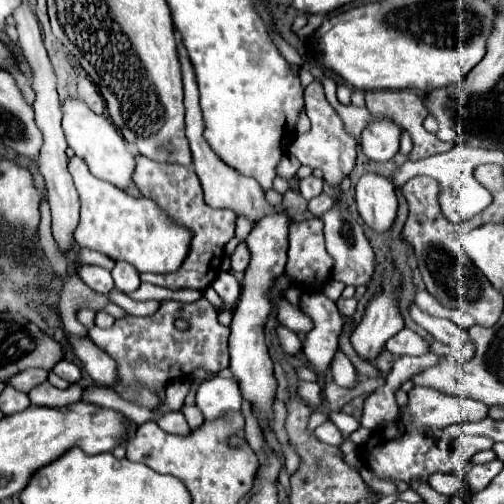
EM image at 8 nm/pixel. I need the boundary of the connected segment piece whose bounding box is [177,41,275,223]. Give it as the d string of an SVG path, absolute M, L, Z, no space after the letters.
M177 43L177 51L179 51L179 61L181 61L181 69L183 69L183 85L185 85L185 123L187 123L187 139L189 139L189 147L193 153L193 167L195 173L203 185L205 191L205 203L213 209L231 209L237 217L247 217L251 223L257 223L259 219L263 219L265 215L275 213L275 207L267 203L265 199L265 191L261 189L261 185L245 175L239 175L237 171L233 171L231 167L227 167L213 151L211 147L207 147L207 141L203 139L203 115L201 115L201 107L199 107L199 89L195 83L195 73L191 67L191 61L187 57L187 51L183 47L183 43Z

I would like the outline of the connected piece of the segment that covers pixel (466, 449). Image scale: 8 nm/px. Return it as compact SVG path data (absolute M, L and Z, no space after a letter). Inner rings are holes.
M461 435L461 437L457 439L457 451L459 451L465 459L471 459L477 451L481 451L481 449L491 449L491 447L493 447L493 439L481 437L481 435L477 435L477 437Z

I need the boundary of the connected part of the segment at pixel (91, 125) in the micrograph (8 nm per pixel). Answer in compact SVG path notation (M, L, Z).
M67 97L63 103L63 131L67 137L67 145L75 151L77 157L81 157L91 173L103 181L113 183L119 189L125 189L131 183L131 175L135 169L135 157L127 149L127 143L123 135L117 131L117 127L105 117L93 113L81 99Z

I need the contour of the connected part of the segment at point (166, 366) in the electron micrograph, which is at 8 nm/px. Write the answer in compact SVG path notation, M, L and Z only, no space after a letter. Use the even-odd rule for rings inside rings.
M205 297L193 303L161 301L157 313L149 317L125 315L123 319L115 319L113 327L109 329L91 327L89 337L99 349L109 353L117 361L121 381L115 391L119 395L125 395L125 399L147 409L157 407L157 389L167 385L169 379L187 377L199 367L217 373L229 365L229 327L223 327L217 321L217 311ZM179 317L189 323L187 331L175 331L175 319Z

